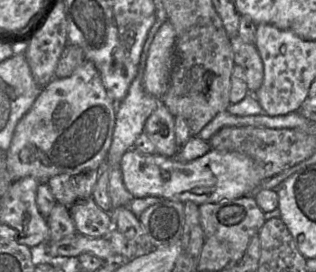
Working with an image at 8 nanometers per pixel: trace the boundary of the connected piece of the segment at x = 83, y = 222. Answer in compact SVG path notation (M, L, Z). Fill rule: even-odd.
M92 197L77 200L69 207L69 213L77 233L88 237L106 237L114 226L111 213L102 210Z

